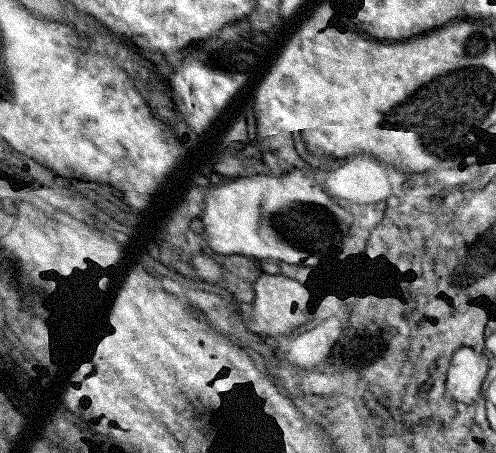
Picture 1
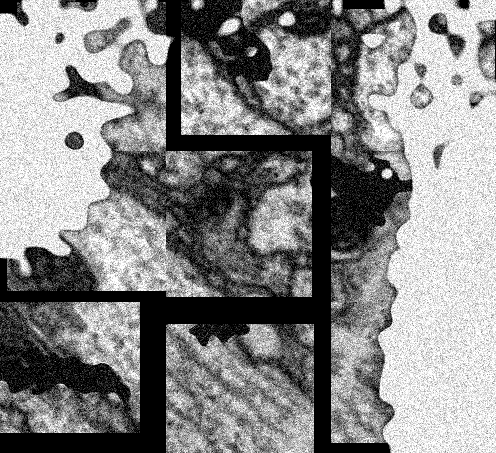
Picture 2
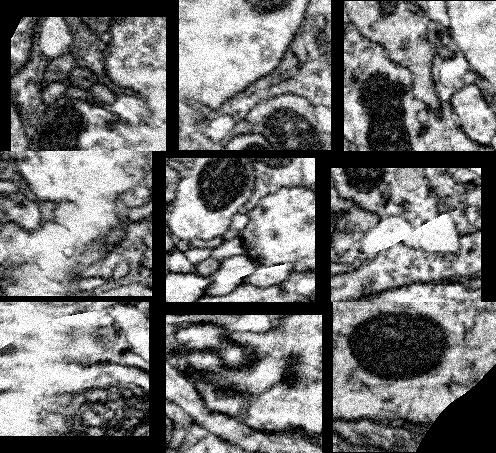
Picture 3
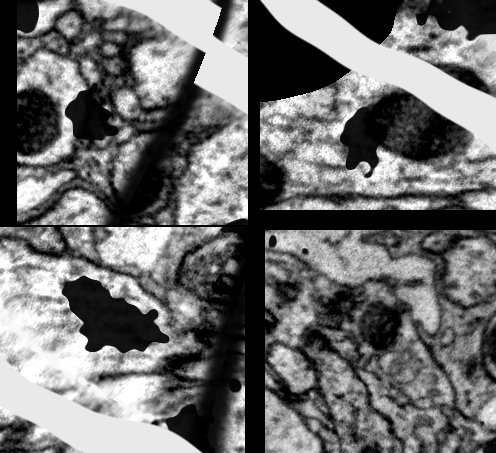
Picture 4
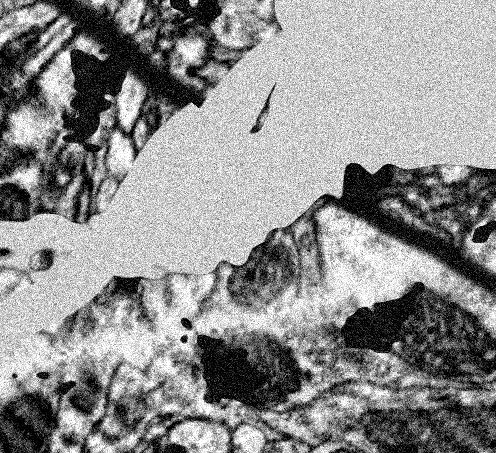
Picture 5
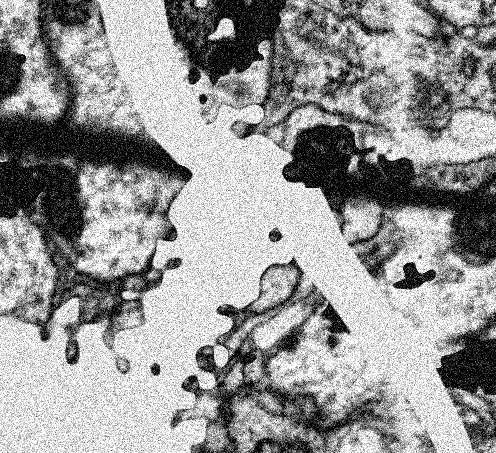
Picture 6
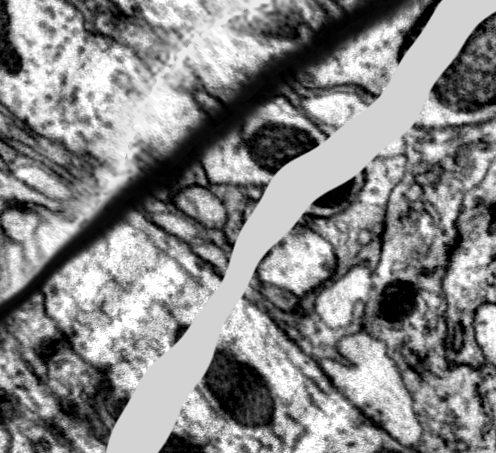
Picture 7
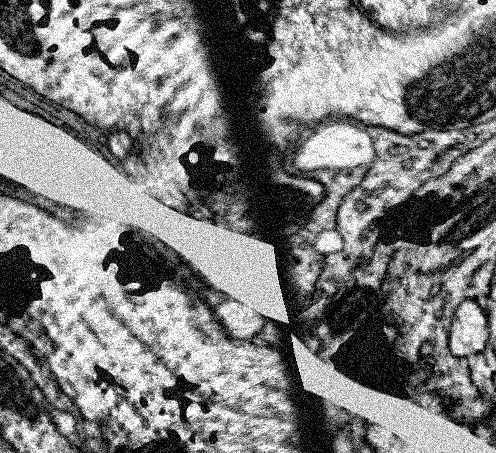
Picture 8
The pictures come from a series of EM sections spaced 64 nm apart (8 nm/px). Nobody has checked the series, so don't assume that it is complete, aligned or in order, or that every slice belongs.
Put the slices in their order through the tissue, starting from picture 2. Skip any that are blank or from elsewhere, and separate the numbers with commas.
2, 8, 1, 7, 4, 6, 3, 5

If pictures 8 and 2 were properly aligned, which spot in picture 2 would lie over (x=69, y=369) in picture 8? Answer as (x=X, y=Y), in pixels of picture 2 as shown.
(x=93, y=353)

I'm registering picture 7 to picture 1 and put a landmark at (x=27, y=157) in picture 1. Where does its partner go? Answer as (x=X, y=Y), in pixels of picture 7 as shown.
(x=43, y=138)

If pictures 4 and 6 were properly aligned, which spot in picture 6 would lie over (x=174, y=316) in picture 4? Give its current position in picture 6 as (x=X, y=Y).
(x=274, y=430)

